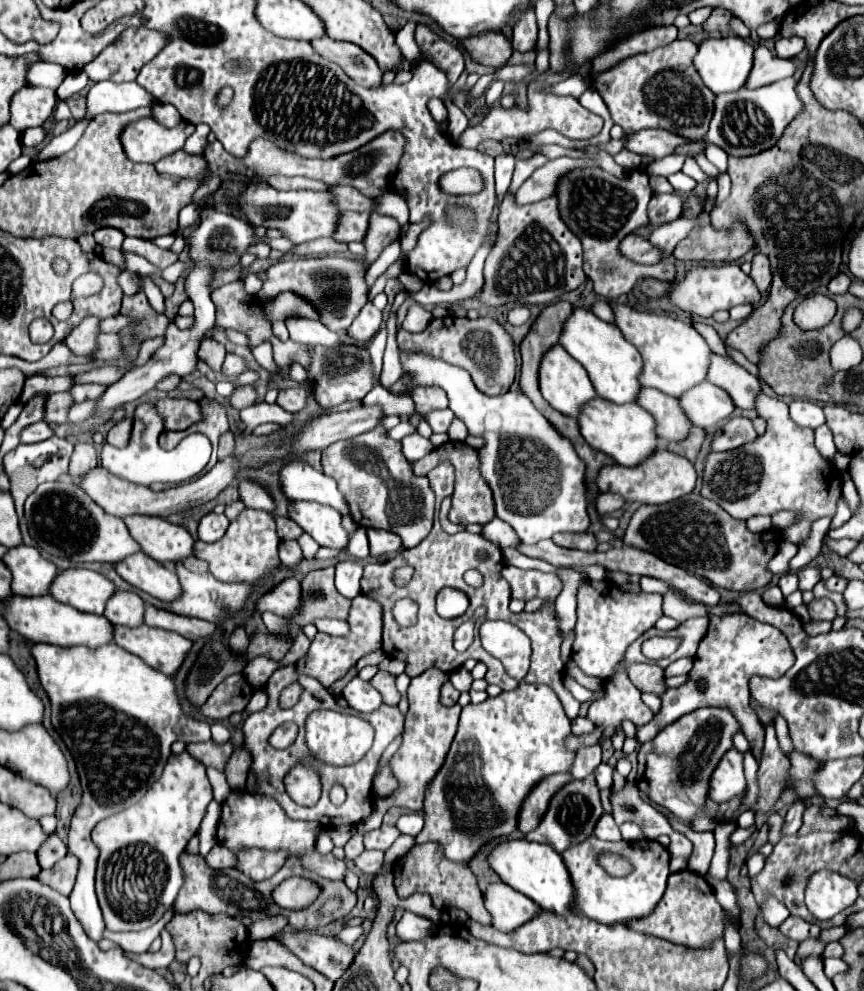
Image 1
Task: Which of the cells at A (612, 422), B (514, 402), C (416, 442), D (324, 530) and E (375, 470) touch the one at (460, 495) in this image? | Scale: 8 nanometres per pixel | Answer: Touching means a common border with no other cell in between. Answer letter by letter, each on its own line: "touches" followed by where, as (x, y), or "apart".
A: apart
B: touches (487, 483)
C: touches (424, 456)
D: apart
E: touches (414, 472)

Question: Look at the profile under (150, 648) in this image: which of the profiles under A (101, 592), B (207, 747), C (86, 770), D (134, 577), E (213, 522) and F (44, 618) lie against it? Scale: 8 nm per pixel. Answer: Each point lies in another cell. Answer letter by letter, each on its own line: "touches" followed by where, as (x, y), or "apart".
A: apart
B: apart
C: touches (142, 660)
D: apart
E: apart
F: touches (113, 634)

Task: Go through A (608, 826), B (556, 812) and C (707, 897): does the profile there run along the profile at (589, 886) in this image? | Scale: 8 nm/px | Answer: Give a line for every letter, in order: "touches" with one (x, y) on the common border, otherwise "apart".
A: touches (607, 840)
B: touches (578, 843)
C: touches (657, 905)

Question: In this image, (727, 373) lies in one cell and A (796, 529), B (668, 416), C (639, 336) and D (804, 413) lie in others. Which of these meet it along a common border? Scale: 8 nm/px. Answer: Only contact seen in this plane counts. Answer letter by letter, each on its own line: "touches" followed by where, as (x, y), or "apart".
A: touches (756, 402)
B: apart
C: touches (709, 366)
D: apart

